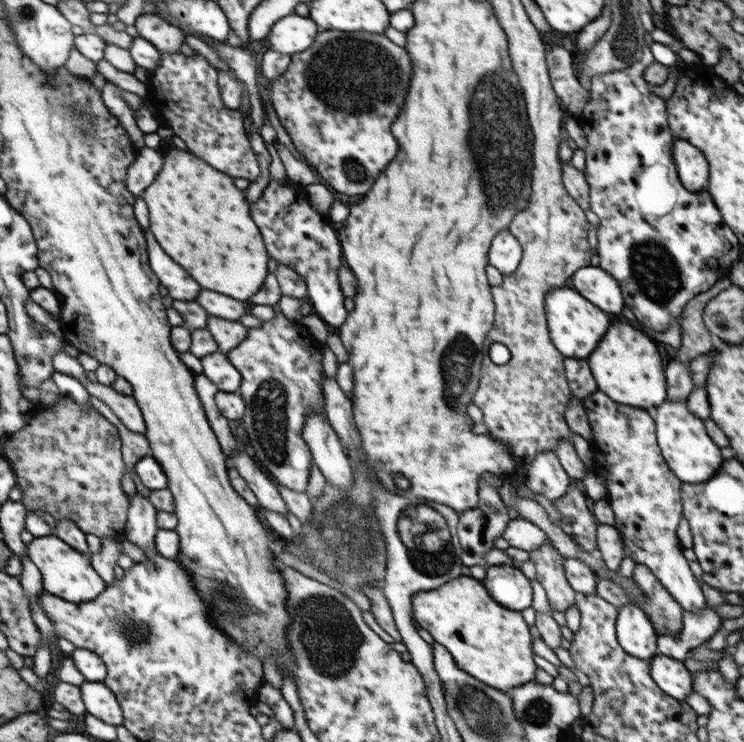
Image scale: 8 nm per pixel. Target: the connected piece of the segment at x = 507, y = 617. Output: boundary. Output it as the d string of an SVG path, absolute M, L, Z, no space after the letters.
M461 574L438 588L417 592L411 604L412 620L417 627L425 628L437 644L452 654L456 666L480 683L509 693L535 680L537 666L529 626L520 611L498 604L482 581Z

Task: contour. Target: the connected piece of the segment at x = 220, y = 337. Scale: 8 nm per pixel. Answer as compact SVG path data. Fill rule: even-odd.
M209 315L207 328L218 343L223 353L236 348L249 335L249 328L244 327L240 321L226 320L224 317Z

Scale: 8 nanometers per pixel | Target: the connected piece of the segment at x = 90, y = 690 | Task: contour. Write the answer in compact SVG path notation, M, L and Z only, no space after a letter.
M84 682L80 687L87 714L112 726L123 724L123 709L118 697L103 682Z

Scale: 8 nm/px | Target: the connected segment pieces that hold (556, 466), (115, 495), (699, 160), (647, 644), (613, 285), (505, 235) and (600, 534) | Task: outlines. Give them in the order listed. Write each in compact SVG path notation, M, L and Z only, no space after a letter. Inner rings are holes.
M554 451L539 452L523 469L522 476L527 486L544 495L550 502L562 498L575 482L564 470Z
M70 397L58 399L52 408L38 407L23 429L11 433L4 442L4 454L11 460L21 490L21 503L33 512L41 509L57 521L71 520L85 533L97 537L112 537L127 528L126 514L130 514L131 500L122 490L124 460L120 450L120 436L114 424L98 414L90 404L76 404Z
M676 139L672 148L672 156L682 186L688 192L705 191L709 172L704 154L686 140Z
M626 604L618 609L615 634L617 642L630 656L644 661L656 656L659 636L648 616L635 604Z
M589 265L571 278L572 288L604 312L622 312L626 308L619 282L602 268Z
M510 229L502 230L492 240L490 248L489 265L494 266L500 274L510 275L518 269L523 256L523 248L520 241L510 232Z
M599 523L597 528L597 545L602 560L611 571L621 570L621 562L626 556L622 535L612 525Z

